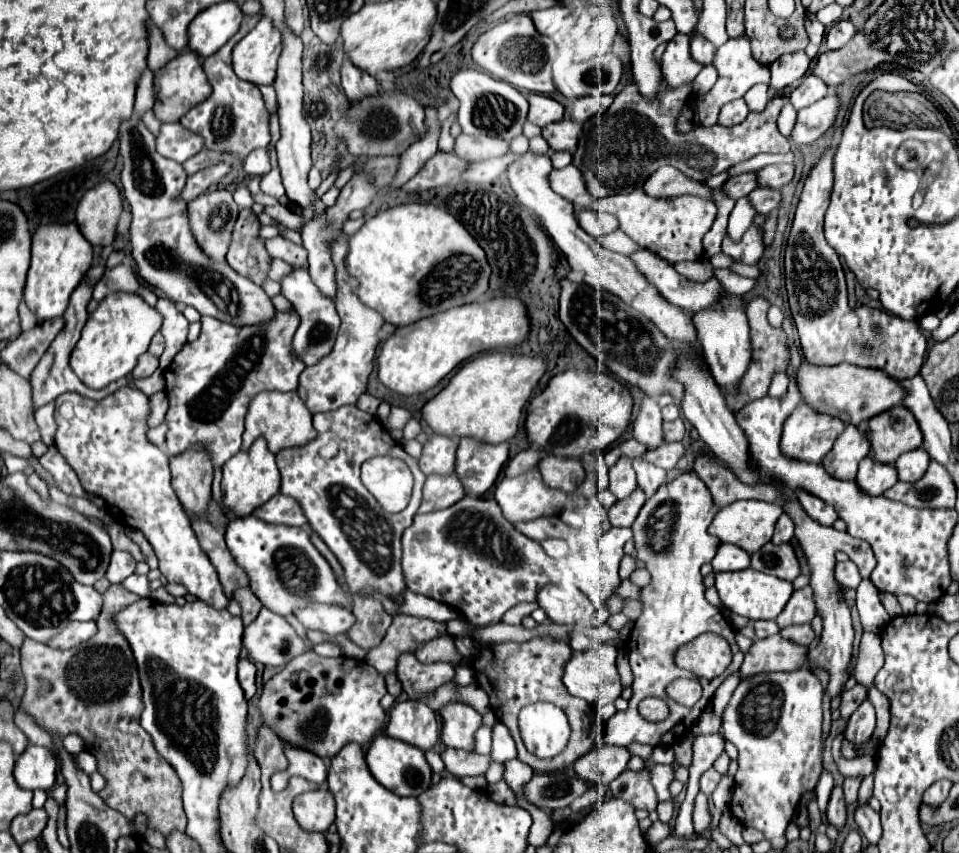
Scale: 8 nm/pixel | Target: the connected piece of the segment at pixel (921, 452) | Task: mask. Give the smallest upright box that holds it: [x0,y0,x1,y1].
[895,447,931,481]

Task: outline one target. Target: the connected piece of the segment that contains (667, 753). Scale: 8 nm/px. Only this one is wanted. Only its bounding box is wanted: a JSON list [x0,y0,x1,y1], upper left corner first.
[645,747,673,767]

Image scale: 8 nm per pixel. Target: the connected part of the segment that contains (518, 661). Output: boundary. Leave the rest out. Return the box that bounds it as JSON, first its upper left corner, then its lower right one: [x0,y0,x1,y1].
[473,639,595,773]

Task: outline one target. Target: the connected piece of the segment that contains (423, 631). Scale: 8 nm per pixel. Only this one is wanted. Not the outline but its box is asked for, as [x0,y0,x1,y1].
[365,613,447,677]

